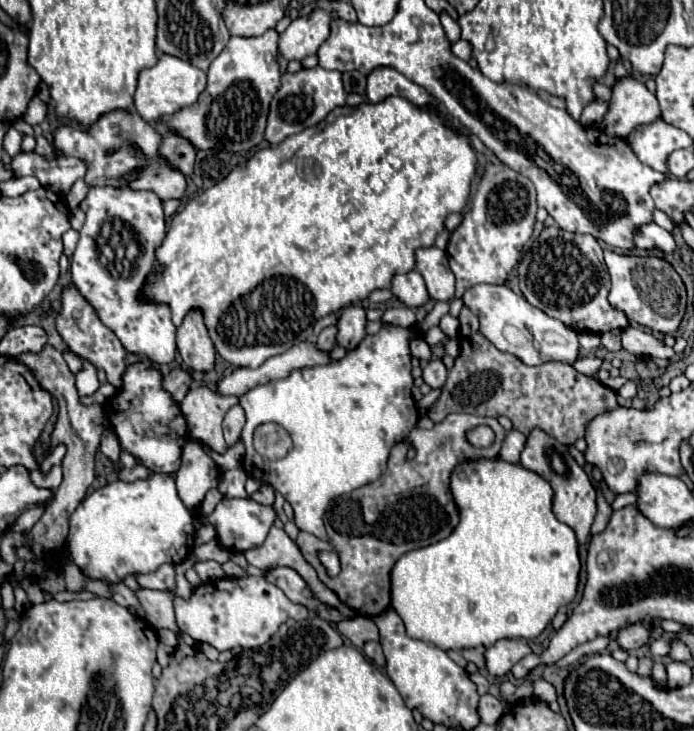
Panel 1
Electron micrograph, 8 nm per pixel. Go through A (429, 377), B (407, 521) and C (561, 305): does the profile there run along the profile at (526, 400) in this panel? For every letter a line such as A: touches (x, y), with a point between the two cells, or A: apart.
A: touches (445, 380)
B: touches (465, 413)
C: apart

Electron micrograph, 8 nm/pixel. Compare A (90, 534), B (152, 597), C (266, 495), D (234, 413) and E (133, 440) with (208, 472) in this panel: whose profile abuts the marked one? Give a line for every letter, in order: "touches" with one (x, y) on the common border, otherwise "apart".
A: touches (180, 498)
B: apart
C: apart
D: apart
E: touches (181, 456)

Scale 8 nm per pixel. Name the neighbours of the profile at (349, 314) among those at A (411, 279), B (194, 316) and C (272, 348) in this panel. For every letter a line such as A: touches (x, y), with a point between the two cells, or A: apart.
A: apart
B: apart
C: touches (348, 305)

